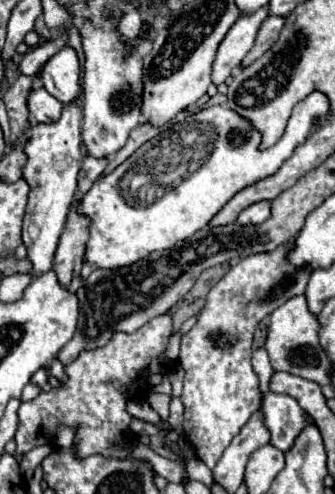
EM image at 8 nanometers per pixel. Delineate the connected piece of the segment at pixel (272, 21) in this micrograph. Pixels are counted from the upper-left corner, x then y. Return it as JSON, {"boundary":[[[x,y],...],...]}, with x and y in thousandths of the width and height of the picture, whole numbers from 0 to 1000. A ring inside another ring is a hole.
{"boundary":[[[797,34],[791,47],[779,51],[773,59],[773,71],[767,71],[767,83],[761,83],[761,95],[731,111],[725,119],[725,136],[749,132],[761,119],[773,119],[821,83],[827,83],[827,71],[839,67],[839,55],[851,51],[851,34]]]}

